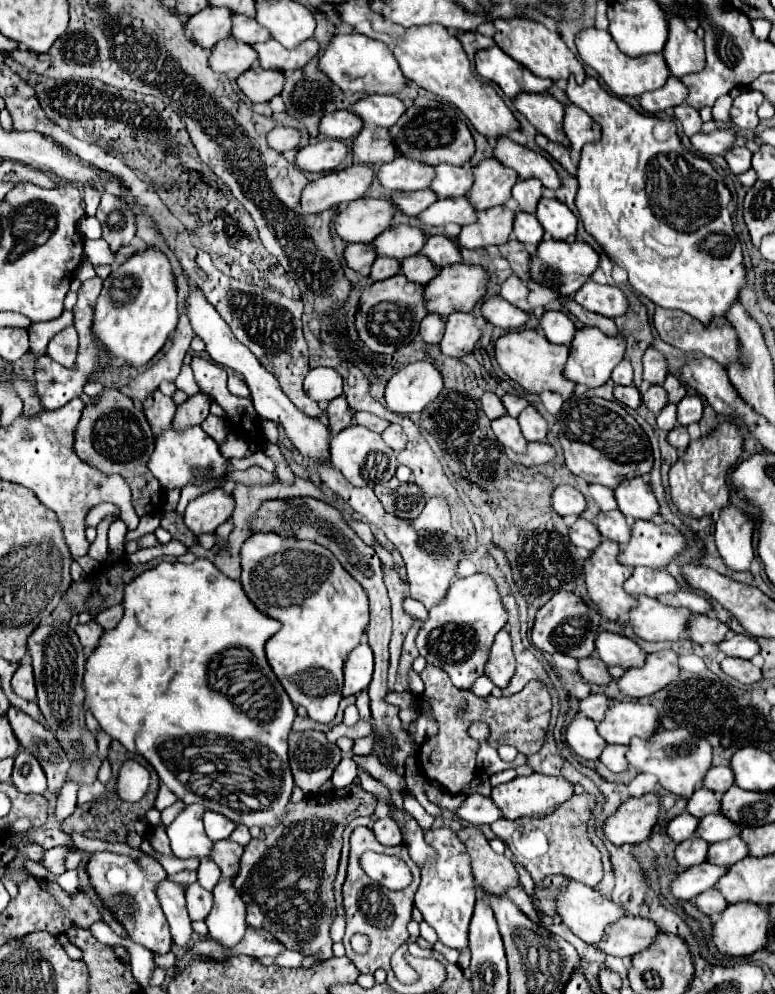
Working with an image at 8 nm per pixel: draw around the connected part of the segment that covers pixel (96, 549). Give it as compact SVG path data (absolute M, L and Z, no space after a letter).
M111 516L111 520L101 520L101 524L97 526L97 538L89 548L89 556L91 558L107 558L107 530L109 526L115 522L115 516Z

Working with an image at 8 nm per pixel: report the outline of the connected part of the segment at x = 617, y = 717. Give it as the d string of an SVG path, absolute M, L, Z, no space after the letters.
M613 702L603 722L597 724L599 734L609 744L629 744L633 736L651 738L659 728L659 712L651 704Z

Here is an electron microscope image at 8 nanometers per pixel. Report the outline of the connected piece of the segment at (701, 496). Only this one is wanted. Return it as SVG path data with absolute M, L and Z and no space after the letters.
M721 422L709 436L691 440L685 426L675 426L669 432L669 444L675 446L679 452L685 452L679 456L679 460L669 470L669 484L671 484L671 496L675 506L689 516L701 518L701 516L713 516L721 508L729 504L729 484L727 474L729 468L739 460L741 448L743 448L743 434L741 428L733 422Z

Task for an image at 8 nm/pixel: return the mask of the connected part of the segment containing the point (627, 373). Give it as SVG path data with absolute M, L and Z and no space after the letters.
M623 358L621 364L613 368L611 380L615 384L623 384L623 386L631 386L633 384L633 368L631 368L631 362L627 358Z

